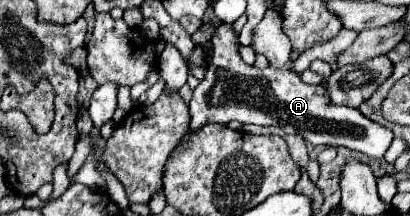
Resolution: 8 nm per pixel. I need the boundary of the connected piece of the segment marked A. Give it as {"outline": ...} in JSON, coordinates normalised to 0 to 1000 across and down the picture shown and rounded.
{"outline":[[[563,111],[529,120],[520,148],[520,176],[515,176],[515,204],[520,204],[520,269],[510,287],[505,343],[476,407],[471,454],[461,472],[461,528],[466,528],[461,611],[480,611],[500,574],[559,574],[563,556],[578,556],[588,574],[685,583],[700,620],[724,620],[768,676],[837,676],[851,694],[880,704],[900,731],[939,722],[944,685],[954,676],[954,602],[944,602],[929,574],[905,565],[866,500],[812,481],[802,463],[802,426],[793,426],[788,398],[754,398],[724,343],[715,343],[705,324],[685,324],[685,315],[666,315],[666,306],[632,324],[622,306],[602,306],[583,259],[583,171]]]}

